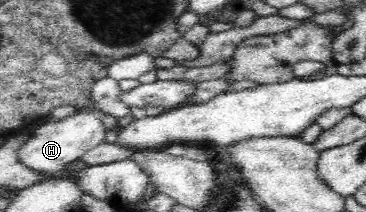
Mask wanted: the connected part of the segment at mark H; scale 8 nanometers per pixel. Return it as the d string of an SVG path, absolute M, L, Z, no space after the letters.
M90 105L77 108L74 115L70 115L55 122L46 122L36 127L32 134L20 140L16 152L20 162L36 172L46 172L50 176L66 177L67 167L103 140L103 128L100 117L103 113Z

